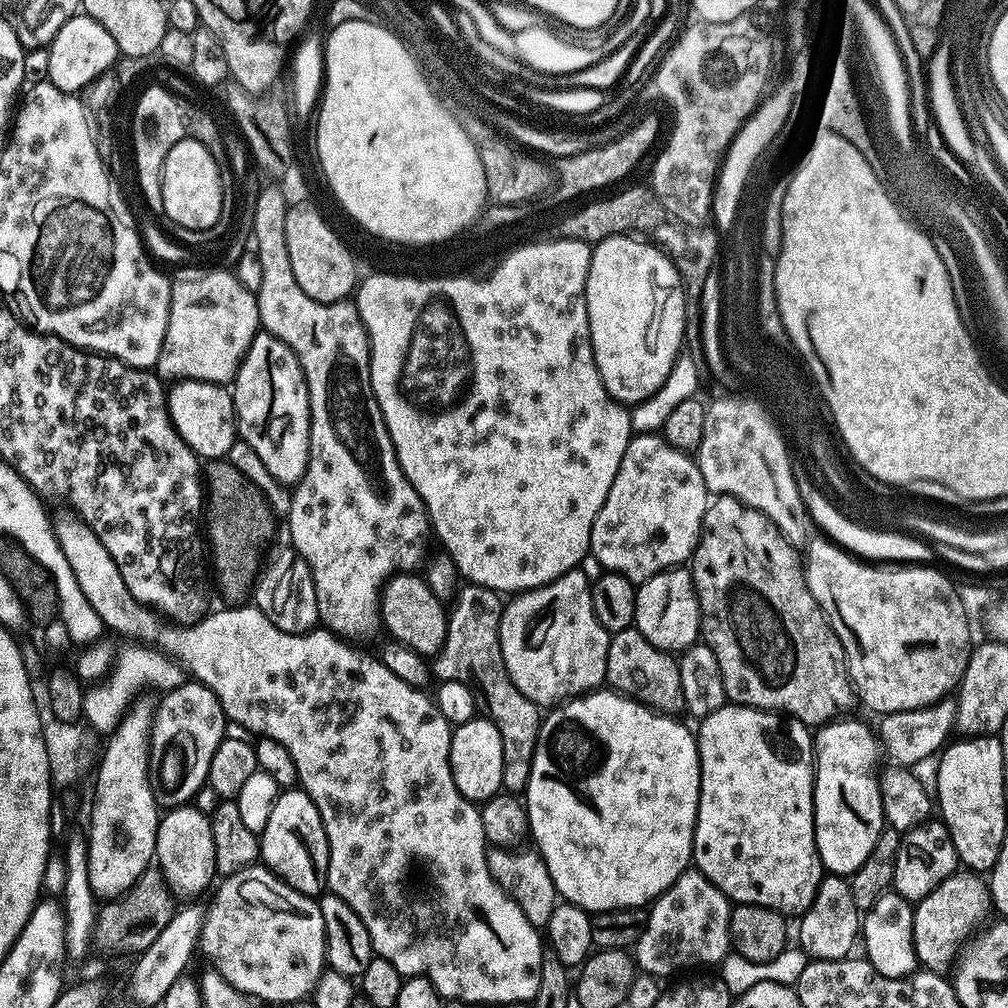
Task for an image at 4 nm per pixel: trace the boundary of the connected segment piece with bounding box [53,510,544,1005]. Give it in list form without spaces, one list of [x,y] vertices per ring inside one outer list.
[[[75,511],[60,512],[54,516],[53,532],[63,557],[74,570],[74,578],[86,595],[86,600],[94,607],[94,612],[102,618],[105,627],[118,634],[122,634],[128,640],[135,640],[146,646],[155,646],[163,654],[171,656],[181,662],[185,669],[199,683],[207,686],[218,698],[223,708],[225,717],[246,730],[256,733],[263,739],[278,742],[285,746],[294,760],[297,781],[301,789],[307,793],[318,814],[322,818],[322,826],[326,830],[328,839],[328,878],[326,888],[333,896],[341,896],[362,918],[362,926],[370,934],[370,942],[375,955],[386,958],[386,962],[394,965],[394,970],[402,977],[424,976],[436,987],[438,994],[445,1001],[465,1000],[468,1004],[524,1004],[531,1002],[538,994],[539,978],[542,974],[542,936],[539,931],[533,929],[531,922],[522,914],[518,905],[513,904],[512,899],[498,886],[498,882],[490,874],[488,869],[489,845],[484,838],[482,830],[482,818],[480,809],[473,801],[464,797],[454,786],[454,774],[450,766],[450,746],[452,745],[453,725],[438,710],[435,699],[425,694],[423,689],[414,688],[402,678],[398,678],[393,671],[384,665],[381,659],[376,660],[364,656],[360,651],[354,650],[353,645],[340,639],[335,633],[325,628],[315,628],[307,633],[292,633],[278,630],[258,606],[228,606],[226,610],[211,611],[197,624],[173,625],[165,622],[153,609],[133,598],[129,587],[122,578],[121,570],[106,546],[102,545],[101,539],[94,534],[94,530],[85,523]]]

